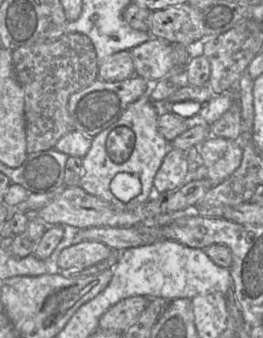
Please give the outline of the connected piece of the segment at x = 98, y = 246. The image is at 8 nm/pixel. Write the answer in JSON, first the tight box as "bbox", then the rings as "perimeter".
{"bbox":[57,241,113,270],"perimeter":[[[82,241],[64,248],[58,256],[57,265],[62,270],[84,269],[106,260],[113,250],[96,241]]]}

